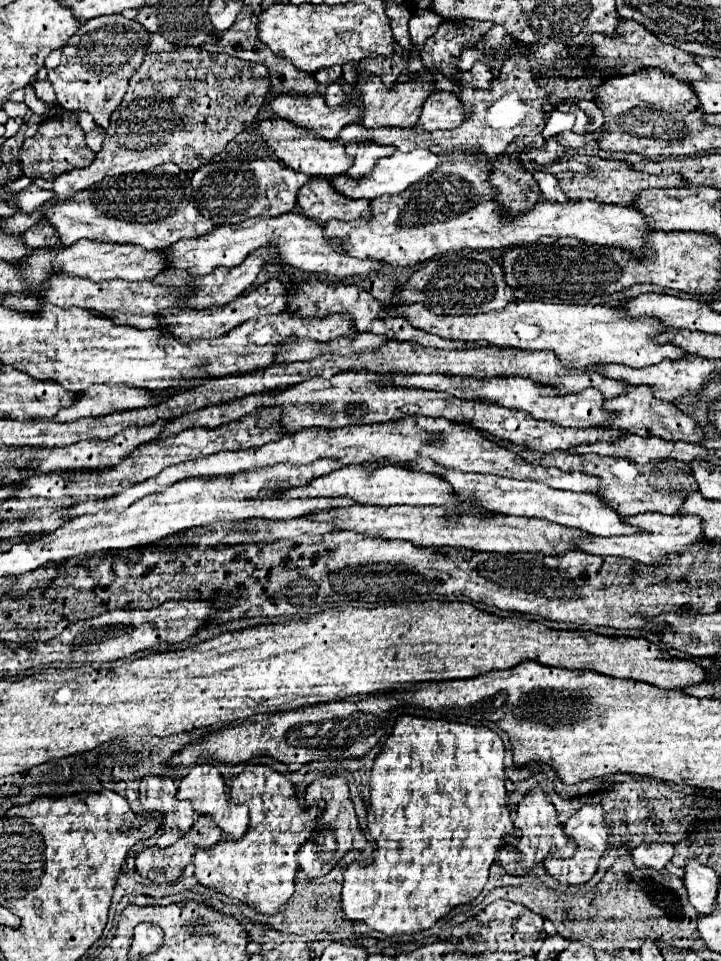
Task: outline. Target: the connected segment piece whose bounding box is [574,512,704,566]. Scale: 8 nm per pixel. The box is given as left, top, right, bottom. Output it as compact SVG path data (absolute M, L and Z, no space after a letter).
M646 512L638 516L626 516L622 518L630 526L638 526L642 532L636 532L632 536L614 536L614 538L584 538L576 540L574 546L586 554L594 556L624 556L638 560L642 564L658 564L658 560L670 552L684 552L694 542L702 540L702 520L696 520L696 516L664 516L658 512Z

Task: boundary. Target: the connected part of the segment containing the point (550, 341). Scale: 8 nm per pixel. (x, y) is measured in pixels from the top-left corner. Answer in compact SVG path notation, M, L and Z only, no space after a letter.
M512 302L502 310L486 314L438 316L424 304L398 304L386 310L386 316L402 316L414 328L436 334L444 340L486 342L490 346L520 348L520 350L550 350L566 368L586 368L594 364L624 364L630 368L646 368L666 358L682 358L684 352L672 344L654 344L658 332L666 332L658 320L626 320L618 318L616 306L588 304L552 304L552 302Z

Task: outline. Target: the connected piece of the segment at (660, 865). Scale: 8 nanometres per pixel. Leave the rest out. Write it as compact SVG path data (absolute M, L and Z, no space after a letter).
M642 844L638 848L632 848L630 854L636 868L664 870L674 856L674 846L672 844Z

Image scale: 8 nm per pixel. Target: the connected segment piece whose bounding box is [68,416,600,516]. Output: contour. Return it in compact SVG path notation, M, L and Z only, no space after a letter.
M410 416L402 418L400 422L386 422L386 424L366 424L366 426L346 426L346 428L336 428L336 430L324 430L324 428L304 428L296 432L294 436L284 436L282 440L274 444L266 444L262 448L250 448L242 452L220 452L214 456L204 456L198 460L192 460L190 464L176 464L168 466L162 470L158 476L134 484L126 488L126 492L110 498L110 500L88 500L86 504L76 504L74 508L68 508L72 516L82 516L82 514L94 514L100 510L114 510L120 512L128 506L132 506L136 500L144 498L146 494L164 490L172 486L174 482L182 478L192 478L192 476L228 476L234 472L242 472L246 468L258 468L258 466L270 466L278 462L290 462L290 464L310 464L320 458L334 458L340 460L342 464L360 464L360 462L374 462L374 460L384 460L384 458L398 458L402 462L412 462L416 458L432 458L444 468L454 468L462 472L478 472L478 474L496 474L504 478L514 478L514 480L534 480L534 482L544 482L550 484L552 488L562 488L562 490L572 490L572 492L596 492L598 488L598 478L596 476L586 476L582 472L562 472L558 468L544 468L544 466L532 466L526 464L516 452L510 452L496 442L488 440L480 430L474 430L466 424L442 420L442 418L426 418L426 416Z

